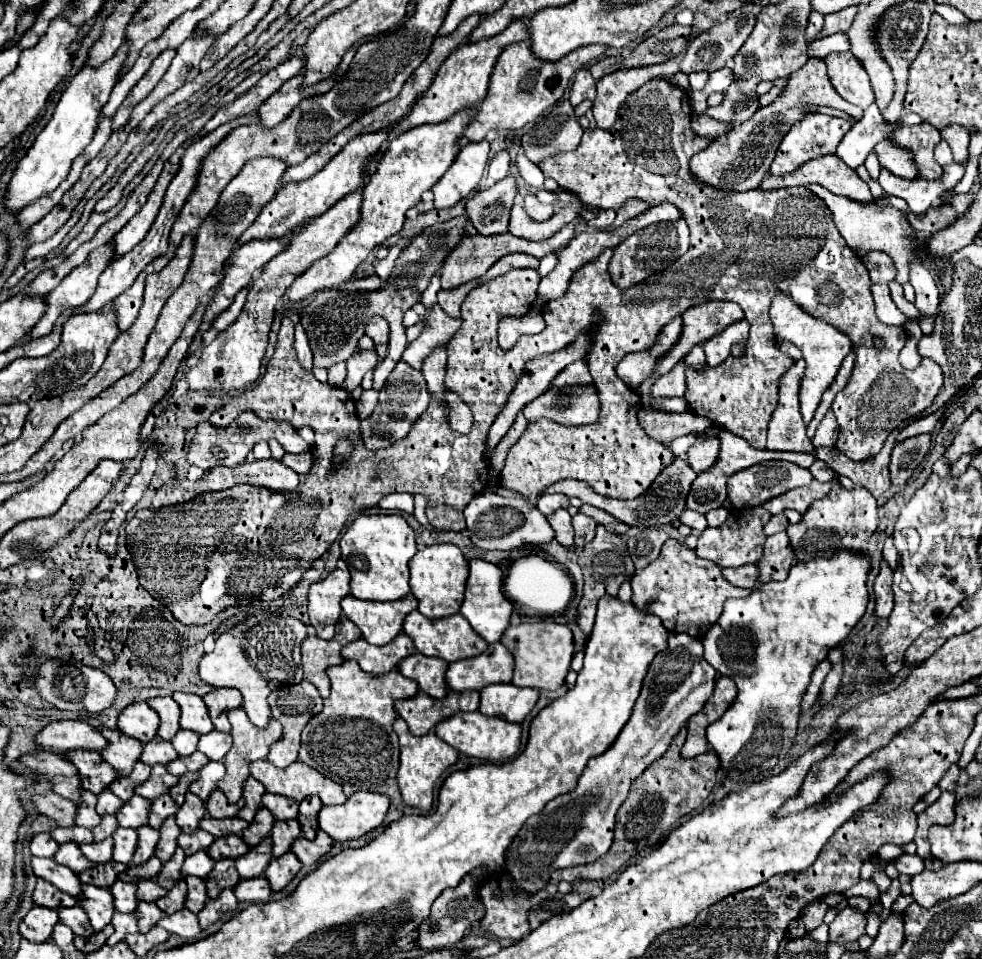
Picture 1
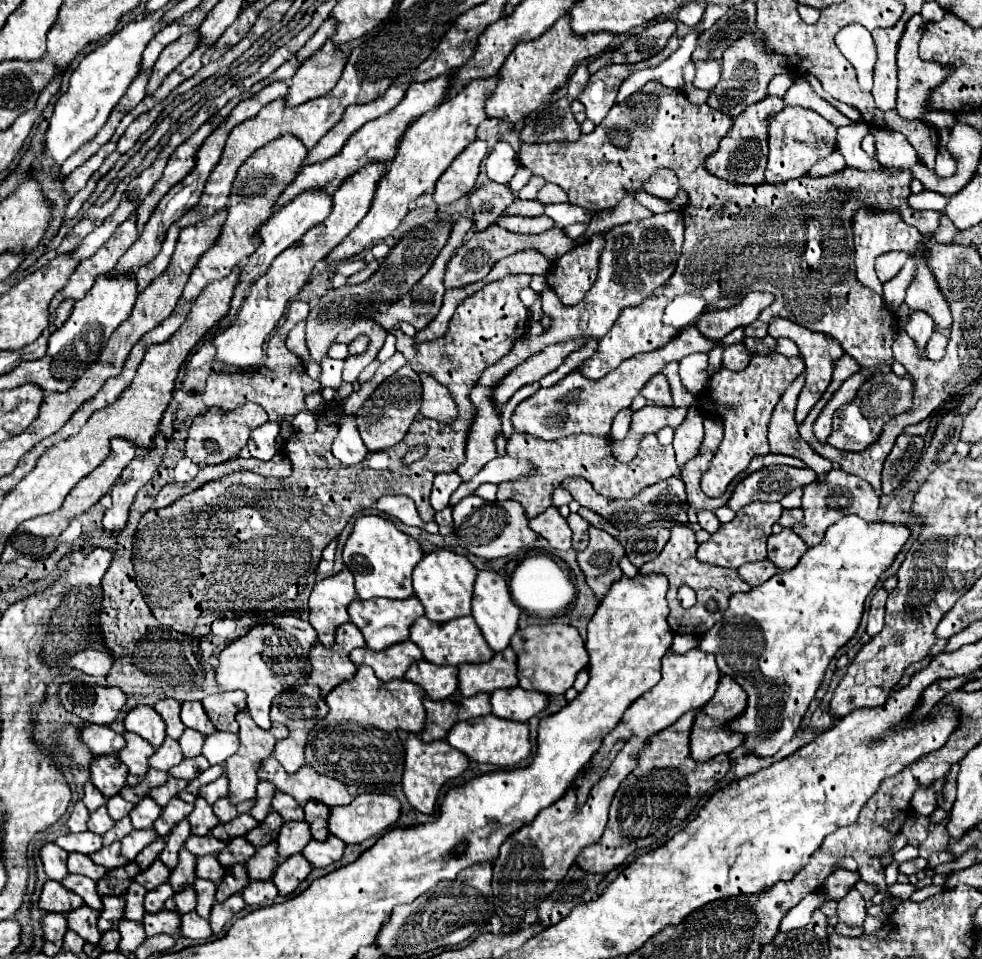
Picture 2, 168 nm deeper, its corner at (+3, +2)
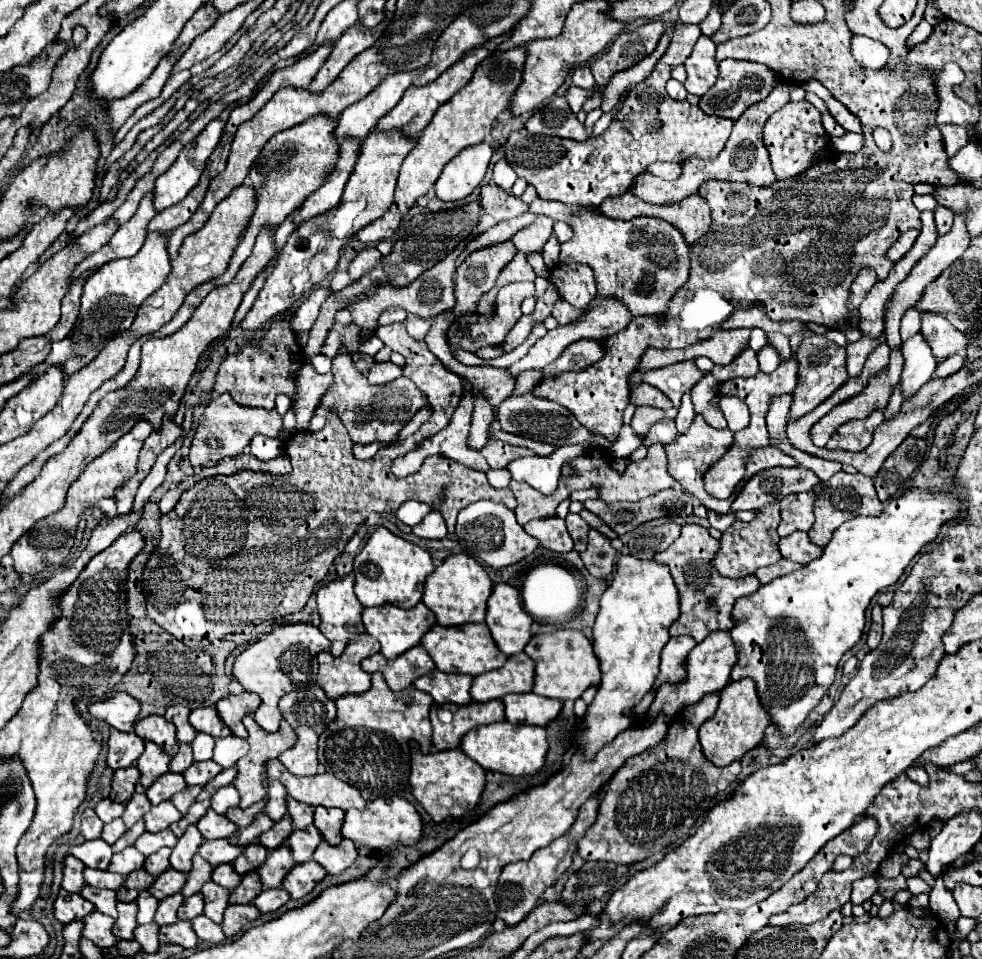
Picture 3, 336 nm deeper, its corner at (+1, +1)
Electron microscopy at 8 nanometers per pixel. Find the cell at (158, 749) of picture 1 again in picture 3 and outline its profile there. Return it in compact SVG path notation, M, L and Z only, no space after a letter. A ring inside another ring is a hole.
M178 744L178 752L176 756L170 760L170 772L184 772L190 764L194 762L192 758L192 748L190 744Z

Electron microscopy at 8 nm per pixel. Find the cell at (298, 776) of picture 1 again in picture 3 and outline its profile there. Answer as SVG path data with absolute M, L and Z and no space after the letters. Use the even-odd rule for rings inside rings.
M270 760L266 764L268 778L280 780L284 788L288 790L288 796L292 796L298 802L304 802L308 806L334 806L334 808L364 808L364 798L360 796L360 790L354 786L338 780L334 774L316 774L310 778L298 778L290 774L280 760Z

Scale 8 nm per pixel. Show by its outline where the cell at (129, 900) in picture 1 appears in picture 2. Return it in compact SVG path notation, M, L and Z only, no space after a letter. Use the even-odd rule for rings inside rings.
M132 881L130 883L130 887L128 887L128 893L124 895L124 899L126 899L126 911L124 911L124 915L126 915L126 919L130 919L130 921L140 921L142 917L144 917L144 887L142 885L138 885L136 881Z

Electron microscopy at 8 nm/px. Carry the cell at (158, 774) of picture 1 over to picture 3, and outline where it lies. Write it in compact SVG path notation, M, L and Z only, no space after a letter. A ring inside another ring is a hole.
M188 786L186 790L182 790L182 792L178 792L176 796L172 796L170 800L172 800L172 804L174 804L182 814L186 814L188 806L196 800L196 796L200 794L200 790L202 790L202 786Z

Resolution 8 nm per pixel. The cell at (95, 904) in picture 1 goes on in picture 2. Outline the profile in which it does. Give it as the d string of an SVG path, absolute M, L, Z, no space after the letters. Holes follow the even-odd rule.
M102 897L102 903L104 903L104 909L98 919L98 929L104 933L110 929L116 929L120 919L124 919L124 899L122 897Z

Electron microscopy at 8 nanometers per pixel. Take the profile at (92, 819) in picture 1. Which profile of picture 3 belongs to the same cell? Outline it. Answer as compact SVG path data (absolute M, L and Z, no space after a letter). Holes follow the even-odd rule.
M116 818L116 820L108 822L108 824L104 824L104 828L102 828L102 840L106 840L108 844L114 844L124 832L126 832L124 822L120 818Z

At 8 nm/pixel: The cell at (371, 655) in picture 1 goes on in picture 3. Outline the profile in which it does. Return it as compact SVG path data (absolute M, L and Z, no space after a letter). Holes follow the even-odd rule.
M414 646L394 660L388 660L382 654L374 654L364 658L360 664L364 672L382 672L386 684L394 692L408 688L416 678L428 674L434 668L432 658L422 646Z

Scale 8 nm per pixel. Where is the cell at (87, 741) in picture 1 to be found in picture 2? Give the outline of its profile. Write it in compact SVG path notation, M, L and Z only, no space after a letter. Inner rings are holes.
M88 725L80 737L94 755L118 755L124 749L124 737L106 725Z

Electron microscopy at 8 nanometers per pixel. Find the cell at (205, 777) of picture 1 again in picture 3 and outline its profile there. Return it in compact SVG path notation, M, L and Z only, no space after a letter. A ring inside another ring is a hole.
M228 784L228 786L222 786L222 788L218 788L216 790L216 794L212 796L212 810L214 812L218 812L218 814L224 814L228 808L232 808L232 806L238 806L238 802L240 802L240 796L238 796L238 792L236 792L236 788L232 786L232 784Z

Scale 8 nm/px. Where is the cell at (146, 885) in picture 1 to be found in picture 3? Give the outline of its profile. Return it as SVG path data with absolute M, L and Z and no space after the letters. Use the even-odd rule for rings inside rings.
M172 894L172 896L164 898L164 900L160 900L158 910L156 910L156 916L154 916L154 922L162 926L162 924L172 924L174 920L178 920L176 918L176 910L182 904L182 900L184 898L180 894Z

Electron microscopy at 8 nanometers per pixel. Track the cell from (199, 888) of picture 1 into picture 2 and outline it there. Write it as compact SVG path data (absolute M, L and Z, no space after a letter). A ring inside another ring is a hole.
M196 879L194 889L198 893L198 905L196 905L196 913L204 919L208 919L214 903L216 903L216 885L212 881L206 879Z

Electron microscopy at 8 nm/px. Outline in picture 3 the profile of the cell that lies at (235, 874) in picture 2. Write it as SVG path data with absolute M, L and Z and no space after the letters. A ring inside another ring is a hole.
M254 870L242 876L242 882L232 890L230 904L250 904L254 896L258 896L258 892L262 892L262 884L260 884L258 872Z

